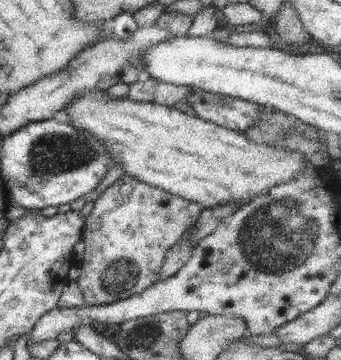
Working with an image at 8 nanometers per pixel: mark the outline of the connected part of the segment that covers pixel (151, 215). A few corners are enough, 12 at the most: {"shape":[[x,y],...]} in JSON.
{"shape":[[121,175],[84,218],[74,281],[109,305],[159,280],[202,207]]}

